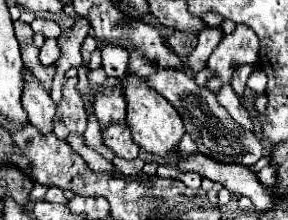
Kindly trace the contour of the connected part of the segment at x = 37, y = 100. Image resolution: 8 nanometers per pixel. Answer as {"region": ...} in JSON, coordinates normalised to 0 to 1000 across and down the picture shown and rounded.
{"region":[[[83,305],[83,432],[76,432],[76,486],[97,514],[97,550],[132,577],[146,605],[181,595],[181,541],[194,514],[194,486],[160,423],[160,405],[139,386],[139,368],[90,323]]]}

